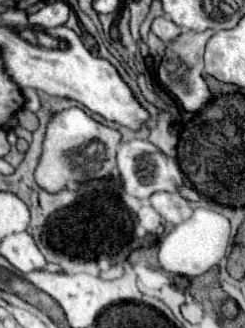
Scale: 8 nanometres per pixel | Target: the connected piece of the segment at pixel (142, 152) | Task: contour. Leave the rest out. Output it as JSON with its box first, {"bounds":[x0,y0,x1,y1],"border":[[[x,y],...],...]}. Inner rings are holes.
{"bounds":[117,140,183,200],"border":[[[129,140],[121,144],[117,150],[117,168],[123,190],[139,200],[147,200],[153,192],[177,192],[179,186],[183,184],[183,172],[177,160],[163,154],[149,140]]]}

